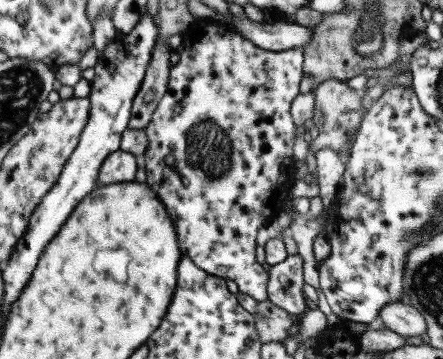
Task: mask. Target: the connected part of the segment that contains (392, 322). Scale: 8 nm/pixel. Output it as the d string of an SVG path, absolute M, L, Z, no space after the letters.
M396 302L383 307L381 321L387 329L403 337L415 337L427 334L427 323L423 315L407 302Z

